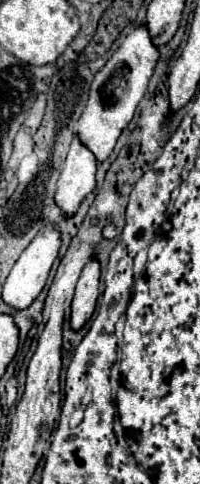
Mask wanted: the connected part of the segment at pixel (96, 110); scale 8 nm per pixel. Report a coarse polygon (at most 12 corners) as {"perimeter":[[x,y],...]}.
{"perimeter":[[134,28],[90,86],[78,138],[104,162],[158,62]]}

